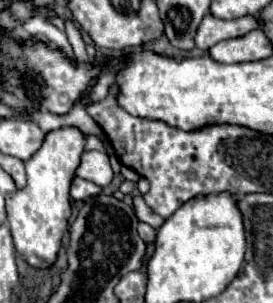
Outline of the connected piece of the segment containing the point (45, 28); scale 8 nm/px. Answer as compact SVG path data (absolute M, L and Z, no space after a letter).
M34 16L32 20L24 22L24 24L20 26L20 32L30 34L30 36L36 36L36 34L38 34L38 36L46 36L52 44L56 44L56 48L58 48L72 64L76 64L76 56L74 56L74 52L72 52L72 46L70 46L70 42L68 42L66 34L60 32L54 24L50 24L50 22L44 20L42 16Z

